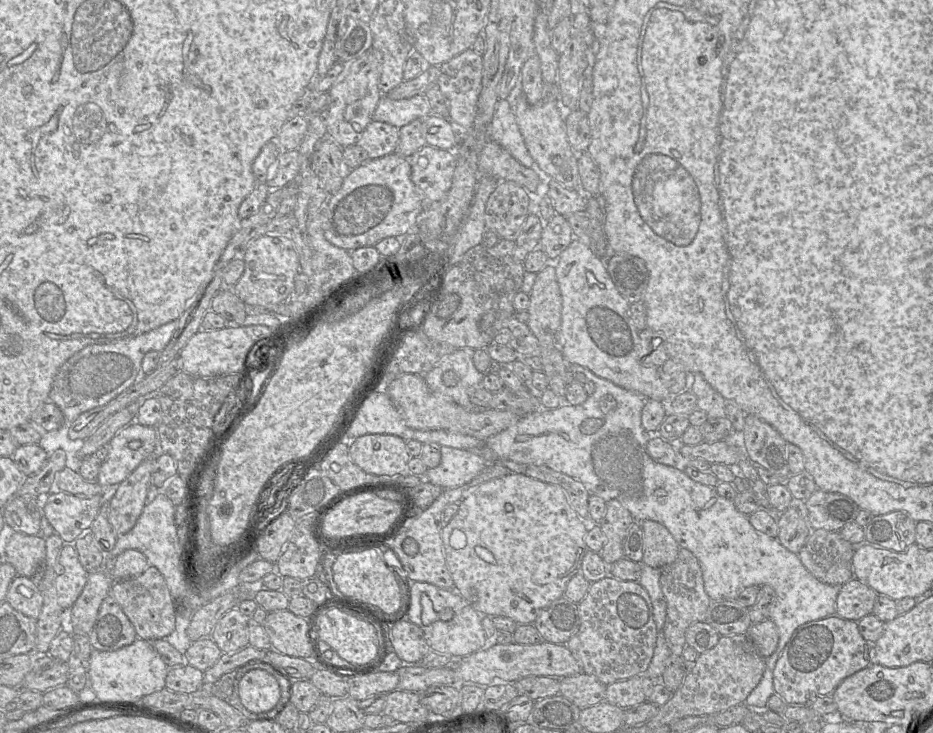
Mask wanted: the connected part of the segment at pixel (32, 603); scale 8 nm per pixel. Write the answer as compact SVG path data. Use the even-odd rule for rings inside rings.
M17 575L9 586L6 601L17 611L37 620L43 598L34 578Z

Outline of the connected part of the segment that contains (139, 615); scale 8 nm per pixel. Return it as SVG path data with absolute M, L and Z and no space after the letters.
M150 565L137 577L114 581L110 595L116 600L124 614L142 640L163 639L175 629L176 605L169 588L159 570Z

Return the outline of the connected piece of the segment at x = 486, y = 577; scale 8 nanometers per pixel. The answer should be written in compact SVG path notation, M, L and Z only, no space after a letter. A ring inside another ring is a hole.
M511 473L484 482L465 495L459 504L456 515L442 528L444 556L454 581L455 590L482 616L506 617L519 625L533 624L543 609L564 596L570 579L580 573L582 559L588 550L585 544L585 536L590 524L582 520L573 510L567 500L565 491L559 485L545 483L525 474Z

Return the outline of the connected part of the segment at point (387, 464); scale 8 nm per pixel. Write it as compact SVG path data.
M366 434L349 445L352 461L363 471L378 476L397 477L407 470L411 457L407 442L391 434Z

